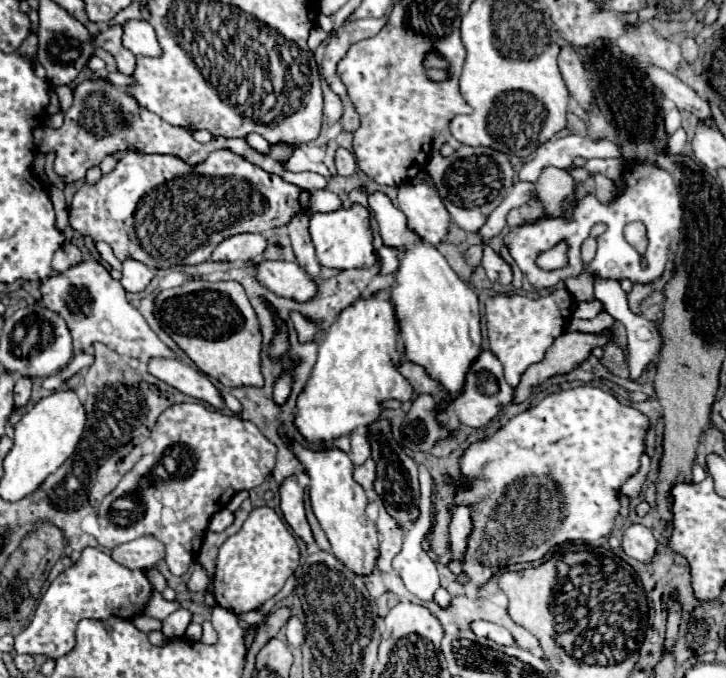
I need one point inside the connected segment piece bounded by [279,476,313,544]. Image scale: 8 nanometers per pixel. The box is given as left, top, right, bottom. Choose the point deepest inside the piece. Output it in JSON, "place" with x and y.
{"place":[291,494]}

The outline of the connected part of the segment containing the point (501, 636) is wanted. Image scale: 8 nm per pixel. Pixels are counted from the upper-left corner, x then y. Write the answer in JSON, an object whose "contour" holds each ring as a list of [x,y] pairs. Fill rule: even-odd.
{"contour":[[[473,622],[471,624],[471,630],[477,634],[477,636],[483,636],[483,638],[489,638],[497,644],[503,644],[503,646],[515,646],[515,638],[509,630],[505,630],[503,626],[497,626],[497,624],[491,624],[491,622]]]}

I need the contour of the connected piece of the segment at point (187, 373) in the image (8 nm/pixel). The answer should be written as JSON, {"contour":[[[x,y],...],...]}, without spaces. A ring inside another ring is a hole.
{"contour":[[[153,358],[149,362],[149,372],[157,376],[159,380],[167,382],[169,386],[177,388],[179,392],[193,396],[197,400],[203,400],[211,404],[217,410],[225,410],[225,400],[221,392],[211,384],[211,380],[197,372],[195,368],[187,366],[181,360],[167,360],[167,358]]]}

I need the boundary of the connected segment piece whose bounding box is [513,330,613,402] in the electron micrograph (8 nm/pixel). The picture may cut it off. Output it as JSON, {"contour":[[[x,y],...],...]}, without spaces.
{"contour":[[[605,330],[601,334],[585,334],[585,332],[565,332],[561,334],[551,348],[545,354],[545,360],[529,366],[529,370],[523,374],[521,384],[515,388],[513,402],[525,402],[531,392],[545,380],[567,374],[573,368],[581,366],[585,360],[589,360],[593,348],[605,348],[605,344],[613,338],[611,330]]]}

